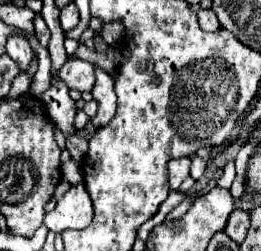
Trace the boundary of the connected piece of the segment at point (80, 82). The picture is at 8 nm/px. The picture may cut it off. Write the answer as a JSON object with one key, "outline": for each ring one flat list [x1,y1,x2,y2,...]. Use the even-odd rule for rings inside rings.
{"outline":[[69,59,61,71,59,71,59,77,67,83,69,89,75,89,75,91,91,91,93,85,95,85,95,69,91,63,87,61,79,61,79,59]]}

